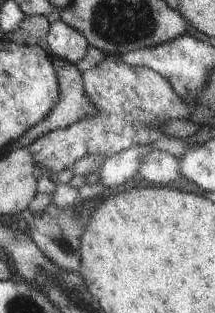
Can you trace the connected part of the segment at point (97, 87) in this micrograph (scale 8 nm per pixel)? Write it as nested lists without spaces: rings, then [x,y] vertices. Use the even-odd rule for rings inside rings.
[[[105,56],[96,66],[82,71],[81,83],[83,91],[97,111],[92,116],[84,117],[68,126],[51,130],[27,146],[35,164],[47,168],[49,172],[58,173],[60,170],[68,169],[84,155],[103,154],[109,157],[132,145],[150,145],[162,136],[159,131],[161,122],[186,120],[193,116],[186,103],[172,90],[165,78],[146,67],[128,66],[113,56]]]

